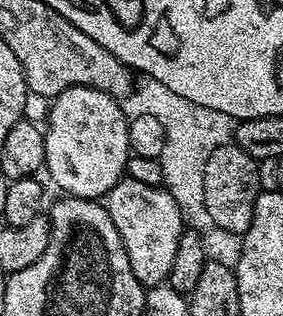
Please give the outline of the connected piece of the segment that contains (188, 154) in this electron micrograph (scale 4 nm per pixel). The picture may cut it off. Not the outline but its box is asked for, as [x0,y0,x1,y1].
[120,79,242,269]

